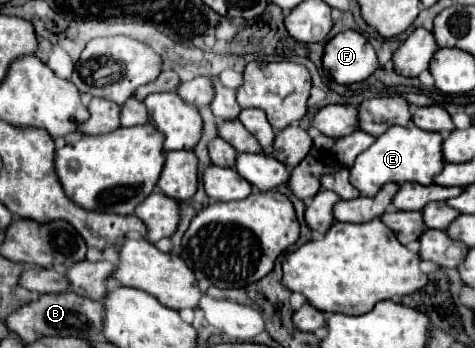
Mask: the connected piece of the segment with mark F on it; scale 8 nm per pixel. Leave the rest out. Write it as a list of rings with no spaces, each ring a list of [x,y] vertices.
[[[352,29],[342,31],[342,33],[338,33],[334,39],[330,39],[326,43],[326,49],[324,49],[324,69],[328,69],[332,79],[336,83],[340,83],[340,85],[366,81],[378,67],[380,65],[378,65],[378,57],[376,57],[374,47],[358,31],[352,31]]]

